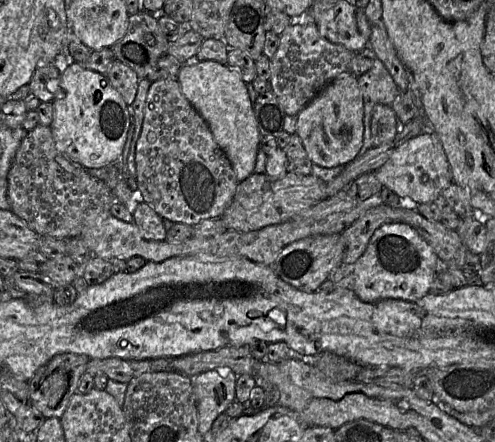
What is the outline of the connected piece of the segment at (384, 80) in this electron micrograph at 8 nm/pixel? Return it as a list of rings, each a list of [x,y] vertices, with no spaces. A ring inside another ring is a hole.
[[[379,59],[370,70],[357,77],[363,99],[364,130],[371,130],[372,111],[375,105],[391,105],[400,91],[389,71]]]

